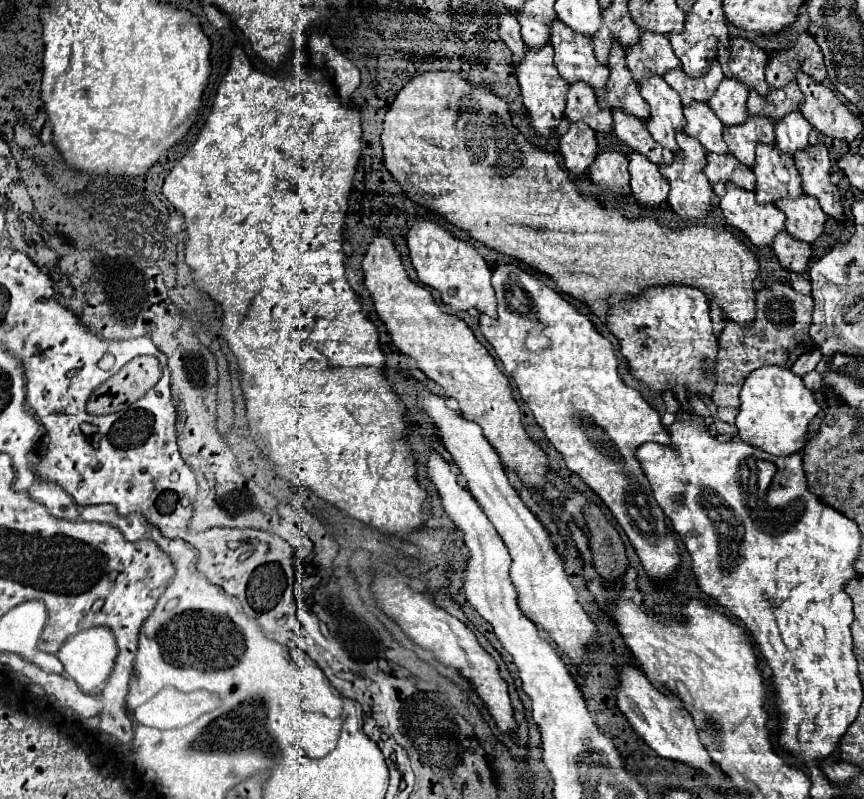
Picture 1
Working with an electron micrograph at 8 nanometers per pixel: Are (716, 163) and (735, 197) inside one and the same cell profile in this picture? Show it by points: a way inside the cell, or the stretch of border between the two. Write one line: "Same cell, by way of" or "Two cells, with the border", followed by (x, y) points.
Two cells, with the border (719, 199), (724, 196), (726, 184), (729, 183), (735, 184), (738, 188), (755, 191)

